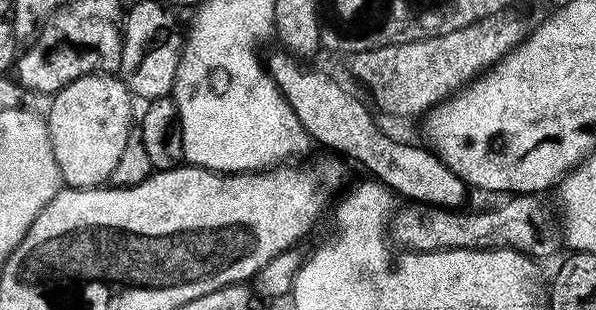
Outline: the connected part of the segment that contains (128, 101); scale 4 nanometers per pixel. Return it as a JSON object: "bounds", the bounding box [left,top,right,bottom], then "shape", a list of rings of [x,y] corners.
{"bounds":[46,74,134,188],"shape":[[[97,74],[70,82],[70,86],[55,93],[51,100],[46,123],[61,181],[69,188],[107,185],[114,166],[118,166],[118,158],[122,158],[122,150],[126,150],[128,137],[134,132],[132,93],[119,75]]]}

